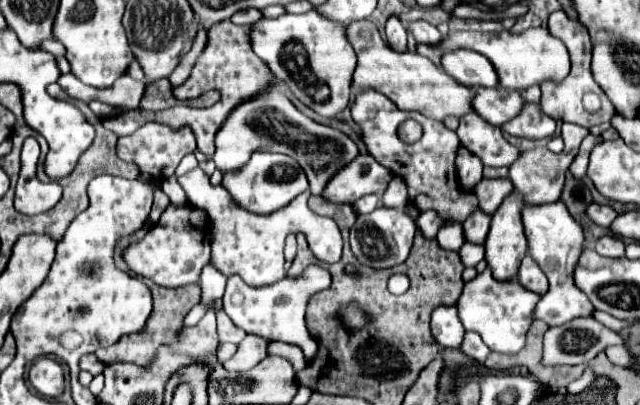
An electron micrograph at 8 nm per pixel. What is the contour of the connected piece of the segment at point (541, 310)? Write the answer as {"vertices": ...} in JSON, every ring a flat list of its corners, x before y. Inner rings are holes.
{"vertices":[[563,202,553,204,541,204,541,206,525,206,521,212,523,228,529,244,529,256,539,264,539,268,549,278,549,292,537,302,533,320,543,320,549,326,561,326,577,316,591,316,593,304,589,298,575,288,571,282,571,270,575,268,575,262,583,248,583,228,571,218]]}

